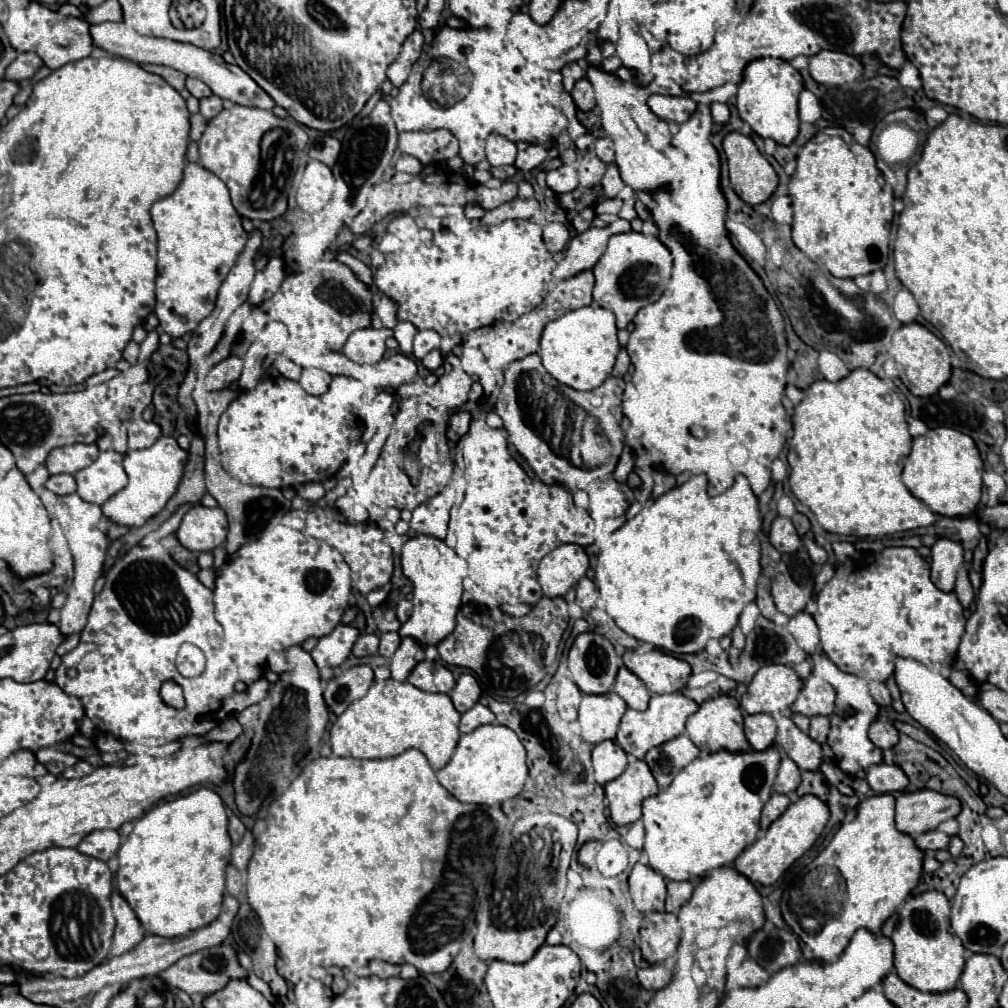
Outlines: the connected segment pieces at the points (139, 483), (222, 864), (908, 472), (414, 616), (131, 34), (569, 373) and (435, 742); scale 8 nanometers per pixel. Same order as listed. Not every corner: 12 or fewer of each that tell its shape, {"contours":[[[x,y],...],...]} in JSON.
{"contours":[[[173,437],[125,453],[129,483],[103,515],[141,527],[173,497],[187,451]],[[201,787],[155,805],[117,853],[147,933],[221,911],[233,843]],[[969,435],[913,439],[903,483],[945,517],[971,515],[983,487]],[[417,535],[401,567],[413,613],[399,635],[437,645],[455,627],[467,563]],[[123,21],[89,27],[93,45],[173,67],[237,105],[275,103],[213,51],[143,37]],[[581,307],[541,335],[543,367],[599,387],[619,353],[615,315]],[[373,681],[329,731],[339,757],[415,747],[441,769],[461,737],[449,695]]]}

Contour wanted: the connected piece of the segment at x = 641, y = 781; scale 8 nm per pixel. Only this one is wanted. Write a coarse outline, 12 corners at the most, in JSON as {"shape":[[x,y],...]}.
{"shape":[[641,759],[603,787],[617,825],[641,819],[641,801],[659,793]]}

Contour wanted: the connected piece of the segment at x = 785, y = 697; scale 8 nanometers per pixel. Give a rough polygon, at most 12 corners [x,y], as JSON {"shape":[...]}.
{"shape":[[787,665],[761,667],[741,697],[747,713],[787,711],[803,687]]}

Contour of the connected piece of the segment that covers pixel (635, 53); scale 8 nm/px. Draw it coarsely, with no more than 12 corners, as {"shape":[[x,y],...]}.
{"shape":[[621,33],[615,43],[623,65],[649,83],[651,51],[641,33]]}

